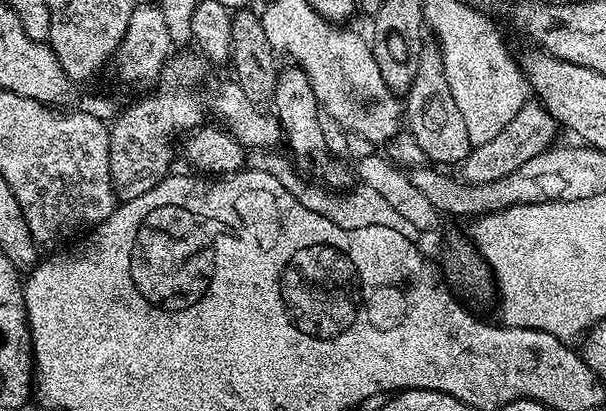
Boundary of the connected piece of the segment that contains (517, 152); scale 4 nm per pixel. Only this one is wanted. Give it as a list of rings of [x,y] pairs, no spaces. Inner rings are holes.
[[[537,99],[527,100],[518,114],[511,119],[507,127],[503,128],[503,131],[499,132],[495,139],[490,139],[482,145],[473,146],[473,150],[467,155],[467,159],[462,161],[459,166],[460,180],[470,181],[472,185],[478,185],[479,183],[494,181],[503,173],[515,171],[515,167],[523,167],[523,163],[527,163],[527,159],[535,159],[535,155],[539,155],[543,150],[554,144],[555,138],[553,136],[556,135],[557,131],[559,131],[558,121],[545,110],[544,105]]]

